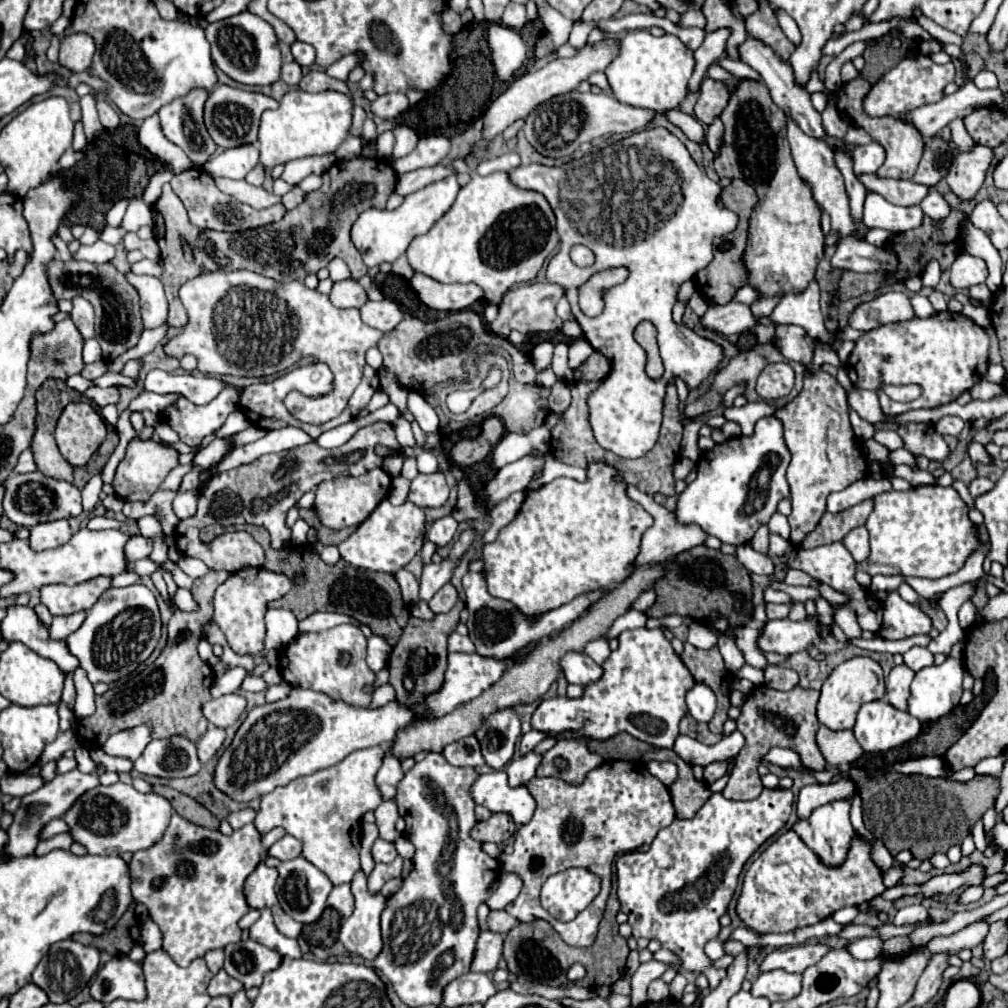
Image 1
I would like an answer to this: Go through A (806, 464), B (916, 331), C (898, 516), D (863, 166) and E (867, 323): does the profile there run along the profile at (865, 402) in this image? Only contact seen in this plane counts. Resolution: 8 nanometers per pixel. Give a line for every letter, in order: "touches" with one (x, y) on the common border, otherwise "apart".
A: touches (846, 399)
B: touches (877, 396)
C: apart
D: apart
E: apart

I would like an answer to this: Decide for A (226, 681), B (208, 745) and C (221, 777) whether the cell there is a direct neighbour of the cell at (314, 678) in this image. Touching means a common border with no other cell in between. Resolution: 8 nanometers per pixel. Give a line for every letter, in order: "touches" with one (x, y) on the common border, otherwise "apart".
A: apart
B: apart
C: touches (329, 696)

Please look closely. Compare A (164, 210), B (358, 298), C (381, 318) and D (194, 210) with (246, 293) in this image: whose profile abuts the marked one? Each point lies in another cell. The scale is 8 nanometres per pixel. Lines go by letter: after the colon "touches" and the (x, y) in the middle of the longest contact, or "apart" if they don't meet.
A: touches (227, 271)
B: touches (338, 306)
C: touches (368, 324)
D: apart

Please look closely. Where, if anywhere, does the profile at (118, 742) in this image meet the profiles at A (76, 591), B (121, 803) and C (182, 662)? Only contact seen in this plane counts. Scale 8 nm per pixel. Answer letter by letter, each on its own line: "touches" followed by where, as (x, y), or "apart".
A: apart
B: apart
C: touches (126, 730)

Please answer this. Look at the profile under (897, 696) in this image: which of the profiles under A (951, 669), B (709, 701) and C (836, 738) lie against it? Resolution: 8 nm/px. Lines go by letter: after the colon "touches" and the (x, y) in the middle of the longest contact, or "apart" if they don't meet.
A: touches (910, 691)
B: apart
C: apart

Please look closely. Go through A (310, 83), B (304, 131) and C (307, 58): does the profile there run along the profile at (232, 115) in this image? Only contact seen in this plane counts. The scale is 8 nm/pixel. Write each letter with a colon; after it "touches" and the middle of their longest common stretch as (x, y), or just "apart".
A: apart
B: touches (260, 119)
C: apart

